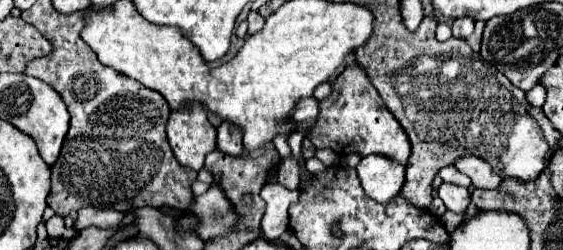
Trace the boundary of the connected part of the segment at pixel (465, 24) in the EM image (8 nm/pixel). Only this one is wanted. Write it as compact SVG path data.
M463 17L463 19L455 19L453 21L453 37L459 37L459 39L467 39L471 33L473 33L473 25L475 25L475 19L471 17Z

